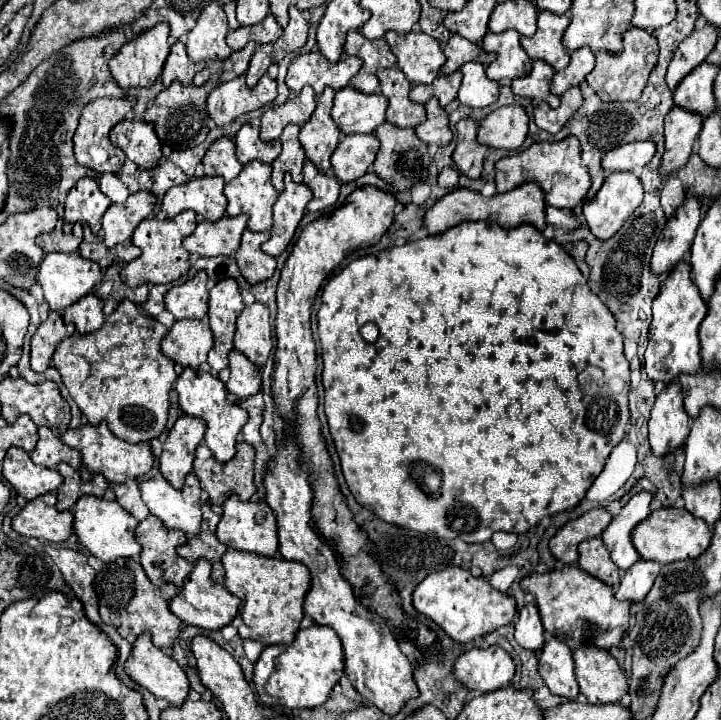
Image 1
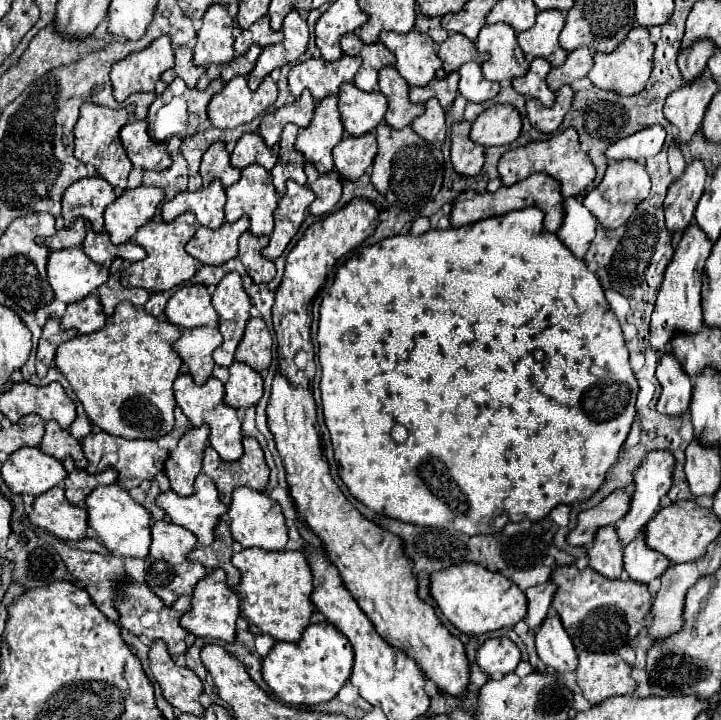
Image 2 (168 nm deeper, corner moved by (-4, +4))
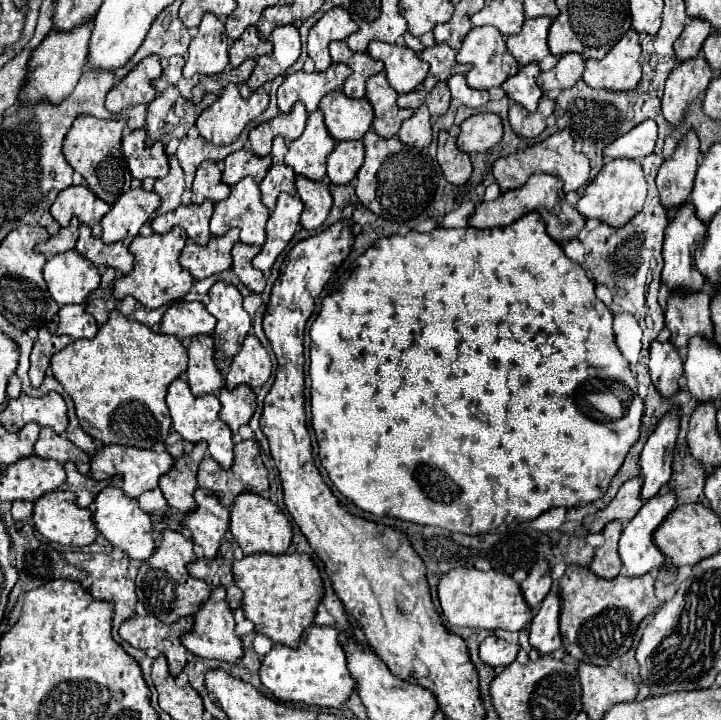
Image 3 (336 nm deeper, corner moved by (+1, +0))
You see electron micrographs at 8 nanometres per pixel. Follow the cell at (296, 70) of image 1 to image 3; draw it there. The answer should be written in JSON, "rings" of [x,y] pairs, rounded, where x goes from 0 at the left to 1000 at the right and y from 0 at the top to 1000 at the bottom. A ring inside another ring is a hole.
{"rings":[[[459,89],[451,100],[406,100],[384,125],[384,147],[393,158],[404,156],[409,142],[420,142],[426,156],[437,156],[451,131],[470,125],[487,94],[479,89]]]}

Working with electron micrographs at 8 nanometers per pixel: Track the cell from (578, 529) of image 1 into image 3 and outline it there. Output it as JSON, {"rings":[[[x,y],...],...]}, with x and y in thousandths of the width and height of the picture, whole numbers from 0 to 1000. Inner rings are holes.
{"rings":[[[883,661],[883,664],[875,664],[872,669],[867,669],[856,689],[845,697],[845,703],[839,703],[836,708],[831,708],[828,714],[817,717],[811,722],[811,733],[817,739],[834,739],[839,733],[839,728],[850,725],[850,722],[861,722],[861,725],[872,725],[892,703],[892,694],[886,689],[889,683],[889,672],[892,672],[892,664]]]}

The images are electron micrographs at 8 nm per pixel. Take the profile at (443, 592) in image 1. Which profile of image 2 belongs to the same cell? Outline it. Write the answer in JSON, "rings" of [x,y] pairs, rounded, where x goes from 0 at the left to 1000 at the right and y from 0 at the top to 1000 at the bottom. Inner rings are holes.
{"rings":[[[644,781],[621,792],[602,794],[596,806],[596,828],[607,839],[610,850],[638,878],[652,881],[652,883],[713,869],[730,856],[727,822],[713,808],[699,803],[693,794],[682,794],[655,781]]]}

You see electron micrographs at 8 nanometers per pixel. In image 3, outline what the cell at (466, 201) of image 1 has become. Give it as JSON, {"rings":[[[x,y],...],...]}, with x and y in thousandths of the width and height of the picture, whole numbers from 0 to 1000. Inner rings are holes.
{"rings":[[[739,242],[728,258],[717,264],[703,264],[698,267],[689,278],[684,281],[667,281],[656,300],[650,303],[650,311],[659,317],[687,317],[687,314],[706,314],[714,306],[720,306],[731,294],[748,294],[759,311],[759,324],[773,336],[789,336],[800,331],[800,325],[811,314],[811,300],[806,300],[795,286],[786,283],[784,269],[781,269],[781,256],[775,247],[764,242]]]}

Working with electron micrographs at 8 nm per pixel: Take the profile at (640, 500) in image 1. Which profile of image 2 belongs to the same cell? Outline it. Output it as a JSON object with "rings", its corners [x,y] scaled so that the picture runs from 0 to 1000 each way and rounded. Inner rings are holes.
{"rings":[[[902,628],[893,639],[893,644],[882,653],[879,658],[879,672],[882,681],[877,686],[877,697],[874,697],[874,708],[868,711],[868,717],[854,728],[854,742],[860,747],[863,761],[868,761],[871,753],[877,753],[890,733],[904,722],[904,717],[910,714],[910,708],[915,706],[915,692],[921,686],[926,686],[929,675],[932,675],[932,653],[935,653],[935,636],[929,628]]]}

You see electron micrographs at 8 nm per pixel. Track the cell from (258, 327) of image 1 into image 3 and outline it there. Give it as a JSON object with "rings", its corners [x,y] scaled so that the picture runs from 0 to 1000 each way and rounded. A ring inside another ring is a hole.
{"rings":[[[345,464],[337,475],[334,486],[326,492],[318,517],[312,522],[315,539],[326,539],[331,533],[343,533],[345,539],[362,539],[376,522],[376,497],[362,475]]]}

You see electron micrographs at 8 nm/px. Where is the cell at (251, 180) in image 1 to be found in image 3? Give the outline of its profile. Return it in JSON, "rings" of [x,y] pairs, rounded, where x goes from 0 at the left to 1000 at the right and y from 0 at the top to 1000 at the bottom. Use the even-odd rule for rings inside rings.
{"rings":[[[337,247],[320,261],[315,278],[298,283],[293,300],[293,328],[309,328],[320,317],[334,319],[337,339],[368,336],[368,308],[373,292],[362,281],[359,258],[348,247]]]}

